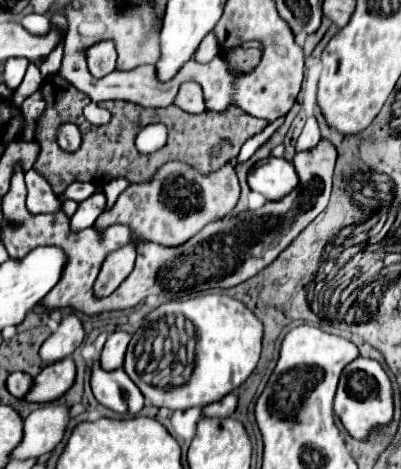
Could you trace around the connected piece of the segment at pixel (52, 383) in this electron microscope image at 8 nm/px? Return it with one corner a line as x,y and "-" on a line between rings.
64,357
62,361
50,363
34,377
32,387
24,399
36,403
56,401
72,387
74,375
76,375
76,367
72,357

